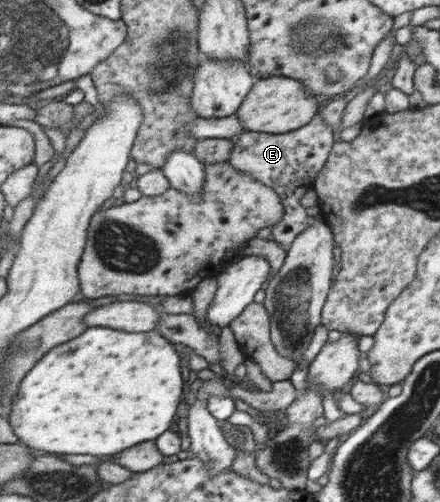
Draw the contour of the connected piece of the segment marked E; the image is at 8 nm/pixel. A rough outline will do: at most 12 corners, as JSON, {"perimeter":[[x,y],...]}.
{"perimeter":[[316,114],[291,132],[242,131],[228,162],[279,194],[286,249],[310,225],[298,200],[334,141]]}

